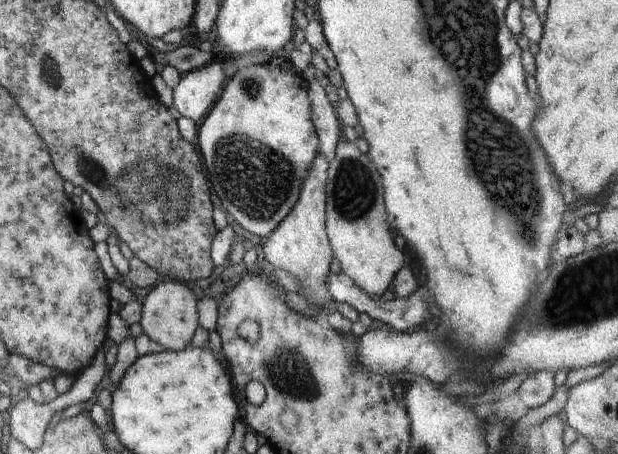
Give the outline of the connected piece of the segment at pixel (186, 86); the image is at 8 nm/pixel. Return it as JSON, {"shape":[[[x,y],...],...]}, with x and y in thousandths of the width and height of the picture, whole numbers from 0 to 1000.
{"shape":[[[364,137],[340,139],[303,159],[280,198],[280,236],[311,260],[319,280],[340,247],[362,194]]]}

